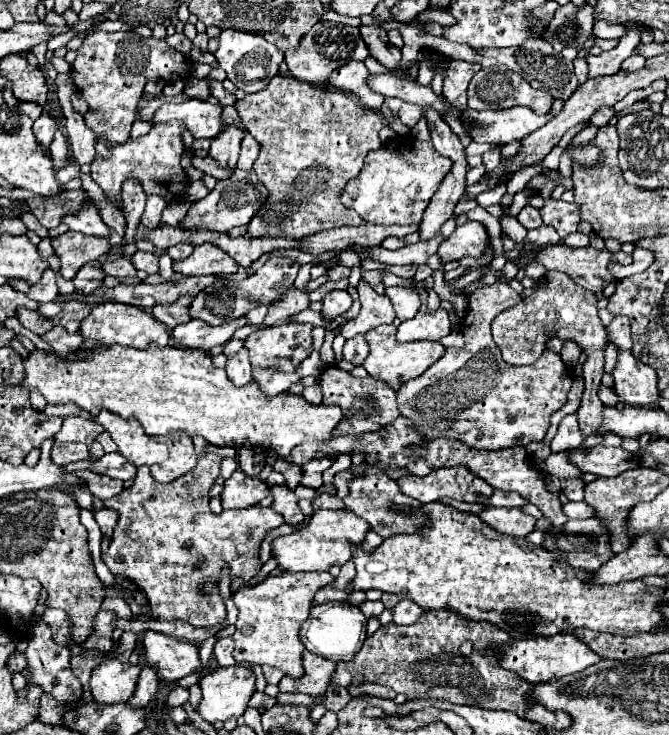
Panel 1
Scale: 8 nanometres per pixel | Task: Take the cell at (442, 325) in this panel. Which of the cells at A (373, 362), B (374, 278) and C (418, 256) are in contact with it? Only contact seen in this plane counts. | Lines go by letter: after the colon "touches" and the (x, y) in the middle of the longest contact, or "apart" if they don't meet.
A: touches (413, 340)
B: apart
C: apart

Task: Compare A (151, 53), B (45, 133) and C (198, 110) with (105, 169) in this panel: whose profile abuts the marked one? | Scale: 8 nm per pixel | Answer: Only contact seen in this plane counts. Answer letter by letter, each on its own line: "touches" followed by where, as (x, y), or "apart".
A: touches (121, 143)
B: apart
C: touches (171, 121)

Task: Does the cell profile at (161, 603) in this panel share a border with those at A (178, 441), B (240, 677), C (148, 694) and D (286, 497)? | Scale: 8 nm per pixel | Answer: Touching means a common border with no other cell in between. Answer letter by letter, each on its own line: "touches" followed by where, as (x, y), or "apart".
A: touches (189, 471)
B: apart
C: apart
D: touches (278, 512)

